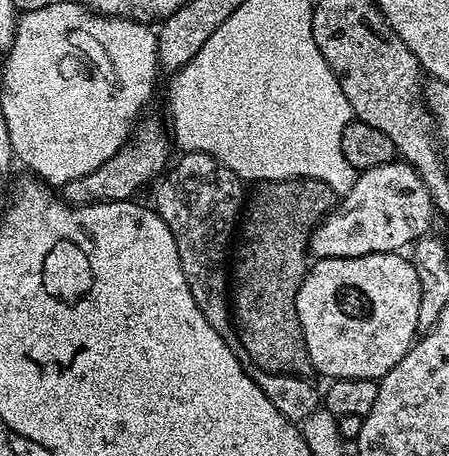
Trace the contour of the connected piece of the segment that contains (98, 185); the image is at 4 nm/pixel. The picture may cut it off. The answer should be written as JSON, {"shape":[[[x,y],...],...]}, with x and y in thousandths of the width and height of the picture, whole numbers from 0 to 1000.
{"shape":[[[316,257],[298,274],[287,305],[269,318],[265,333],[256,333],[256,342],[247,342],[236,355],[220,360],[220,368],[212,368],[212,377],[203,377],[194,386],[176,386],[167,395],[136,406],[131,412],[134,432],[158,452],[198,452],[207,443],[283,443],[303,428],[296,425],[303,417],[318,414],[332,397],[339,401],[343,395],[356,393],[381,355],[381,344],[376,346],[376,311],[381,320],[381,303],[372,292],[370,270],[365,276],[350,259],[321,259]]]}

